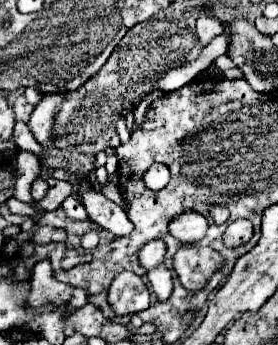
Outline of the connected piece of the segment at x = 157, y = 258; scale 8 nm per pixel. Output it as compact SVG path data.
M154 240L140 250L140 264L146 270L152 270L164 262L164 254L166 254L166 244L162 240Z

